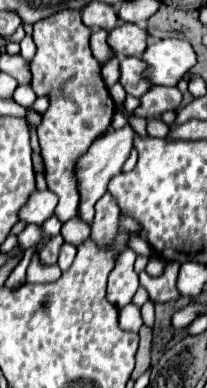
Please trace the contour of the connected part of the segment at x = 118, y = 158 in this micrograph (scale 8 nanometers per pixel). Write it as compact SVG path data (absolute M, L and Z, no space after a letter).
M125 126L121 130L113 130L111 134L97 138L89 146L89 150L77 158L75 178L77 178L77 192L79 192L79 216L83 222L87 222L87 224L93 222L95 202L107 192L109 180L121 172L121 166L125 164L131 148L133 148L133 132L131 132L131 126Z

